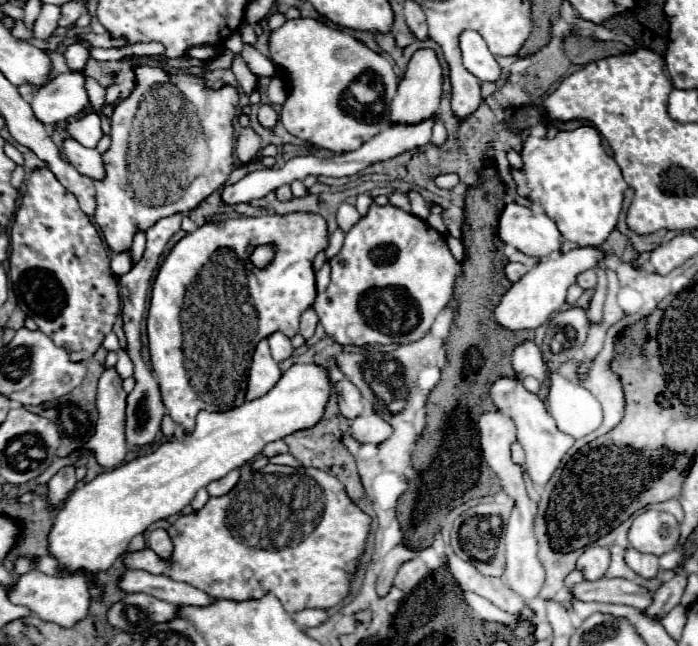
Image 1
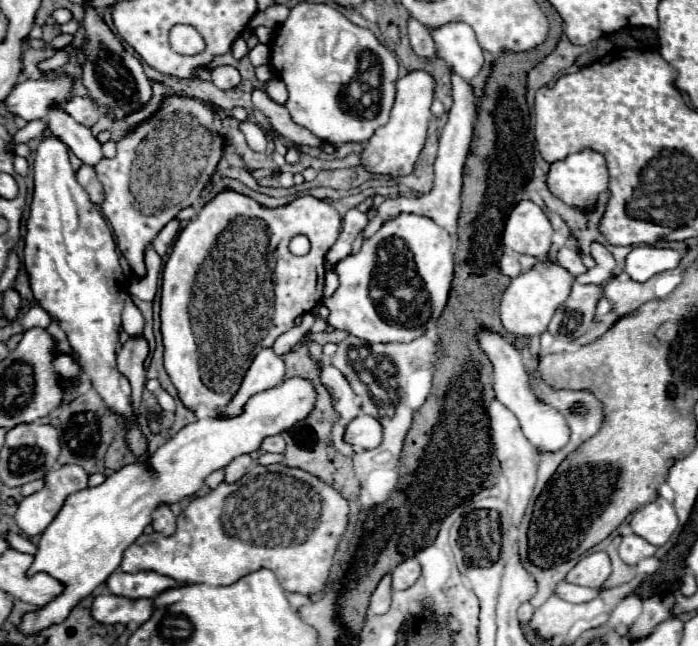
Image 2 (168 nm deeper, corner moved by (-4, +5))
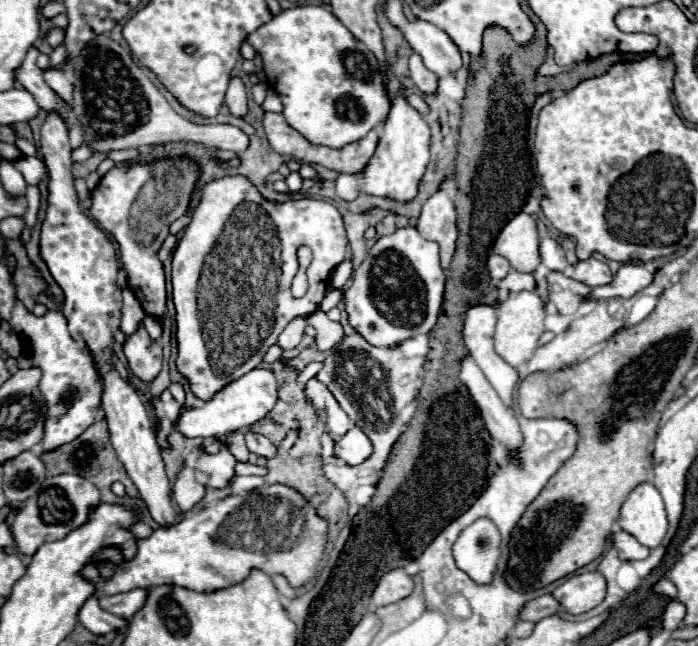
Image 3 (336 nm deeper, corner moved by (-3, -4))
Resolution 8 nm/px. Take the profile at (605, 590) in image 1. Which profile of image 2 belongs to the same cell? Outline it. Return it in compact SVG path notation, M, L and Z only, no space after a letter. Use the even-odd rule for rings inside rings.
M567 581L559 583L557 589L555 589L555 593L557 593L561 599L569 601L569 603L585 603L585 601L591 601L591 599L595 599L601 591L603 591L603 589L581 587L581 585L573 585L573 583L567 583Z

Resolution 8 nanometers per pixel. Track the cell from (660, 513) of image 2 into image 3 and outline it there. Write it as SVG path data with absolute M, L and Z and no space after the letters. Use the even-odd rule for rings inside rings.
M650 482L638 484L620 508L618 524L640 544L656 548L668 528L666 510L660 492Z

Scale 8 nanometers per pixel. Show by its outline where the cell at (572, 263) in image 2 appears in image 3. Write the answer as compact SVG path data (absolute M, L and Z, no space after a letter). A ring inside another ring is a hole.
M550 236L540 238L540 258L542 258L542 264L550 270L564 272L568 268L568 260L564 256L562 246Z

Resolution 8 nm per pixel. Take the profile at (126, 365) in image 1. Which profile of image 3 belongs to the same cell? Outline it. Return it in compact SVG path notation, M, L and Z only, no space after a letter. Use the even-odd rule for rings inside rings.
M130 288L122 290L124 296L124 306L122 306L122 332L128 336L132 332L136 332L136 328L140 326L140 320L146 316L146 312L142 310L142 304L138 302L138 298L134 296L134 292Z

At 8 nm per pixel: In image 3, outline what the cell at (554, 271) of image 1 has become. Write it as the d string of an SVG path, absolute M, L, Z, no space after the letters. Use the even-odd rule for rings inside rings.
M536 292L510 294L498 310L498 324L494 334L494 348L498 356L502 356L514 368L528 362L538 346L538 338L544 334L544 318L546 318L546 308Z

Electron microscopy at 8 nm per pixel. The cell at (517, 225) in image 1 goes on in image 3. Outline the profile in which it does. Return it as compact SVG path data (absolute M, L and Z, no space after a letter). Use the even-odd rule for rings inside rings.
M518 214L502 228L494 242L494 252L504 256L518 272L534 272L540 264L540 238L530 214Z

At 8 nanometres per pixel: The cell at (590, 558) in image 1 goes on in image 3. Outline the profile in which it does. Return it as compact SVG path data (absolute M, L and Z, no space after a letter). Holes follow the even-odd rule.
M584 572L560 584L552 596L568 614L582 614L598 606L606 596L606 580L598 572Z

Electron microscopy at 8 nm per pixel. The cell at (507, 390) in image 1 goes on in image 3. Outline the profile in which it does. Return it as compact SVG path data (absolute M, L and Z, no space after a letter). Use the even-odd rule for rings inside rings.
M476 304L476 306L470 306L466 310L466 316L464 316L464 342L466 342L466 348L470 352L470 356L476 360L476 364L480 366L480 370L484 372L484 376L488 378L488 382L494 386L494 390L498 392L498 396L508 404L512 406L512 392L514 392L514 386L518 382L518 372L506 364L496 352L494 352L494 330L496 330L496 308L494 306L488 306L488 304Z

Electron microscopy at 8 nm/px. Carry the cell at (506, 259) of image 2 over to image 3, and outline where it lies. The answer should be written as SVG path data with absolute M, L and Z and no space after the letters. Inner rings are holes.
M490 254L490 256L488 256L488 260L486 260L486 266L488 266L490 278L492 278L494 282L502 280L502 278L512 270L512 268L510 268L510 262L508 262L506 258L498 256L498 254Z

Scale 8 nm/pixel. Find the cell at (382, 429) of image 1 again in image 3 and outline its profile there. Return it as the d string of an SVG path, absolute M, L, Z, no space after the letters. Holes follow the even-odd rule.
M354 426L340 440L336 440L334 454L342 458L348 466L356 466L372 454L372 442L358 426Z

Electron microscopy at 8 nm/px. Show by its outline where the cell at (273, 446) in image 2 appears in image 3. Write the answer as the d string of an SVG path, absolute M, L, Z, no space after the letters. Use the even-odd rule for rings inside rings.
M246 430L246 446L248 446L250 452L254 452L258 456L264 456L264 458L272 458L276 454L274 444L266 436L262 436L258 432L252 432L252 430Z

